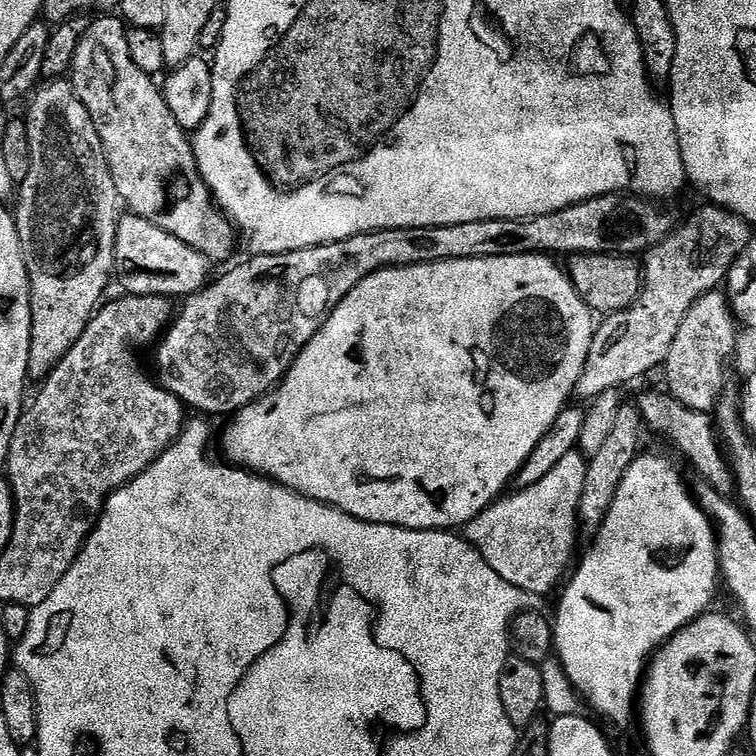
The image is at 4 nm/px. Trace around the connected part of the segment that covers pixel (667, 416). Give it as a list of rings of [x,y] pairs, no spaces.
[[[660,390],[657,396],[644,396],[638,400],[638,407],[645,425],[660,436],[666,436],[680,450],[681,454],[692,463],[693,468],[705,479],[711,488],[723,496],[731,497],[737,491],[736,475],[732,473],[731,463],[721,441],[713,413],[691,412],[682,402]]]

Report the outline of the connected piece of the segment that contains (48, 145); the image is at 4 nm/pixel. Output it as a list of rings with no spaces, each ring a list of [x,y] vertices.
[[[64,78],[49,79],[37,87],[30,103],[26,119],[32,161],[26,182],[18,186],[14,215],[30,282],[32,329],[28,375],[33,381],[43,382],[58,362],[62,362],[70,346],[82,338],[82,330],[86,330],[105,299],[108,271],[111,273],[116,267],[116,224],[122,215],[122,205],[110,174],[102,138],[98,138],[98,130],[94,130],[94,122],[71,83]]]

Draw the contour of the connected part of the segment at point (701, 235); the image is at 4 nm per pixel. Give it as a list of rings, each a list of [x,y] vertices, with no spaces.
[[[707,207],[698,209],[681,228],[680,225],[673,227],[672,233],[661,244],[648,249],[642,260],[640,297],[626,310],[605,315],[601,324],[599,321],[598,327],[593,331],[590,354],[586,358],[586,366],[582,370],[582,378],[578,378],[575,391],[575,395],[581,396],[584,402],[595,400],[598,394],[606,394],[606,390],[623,389],[624,384],[634,383],[639,376],[644,376],[655,368],[657,371],[670,354],[670,346],[674,346],[674,338],[678,335],[678,326],[682,326],[682,318],[686,318],[686,314],[700,297],[707,292],[717,291],[727,281],[734,262],[754,239],[753,229],[747,220],[725,208]]]

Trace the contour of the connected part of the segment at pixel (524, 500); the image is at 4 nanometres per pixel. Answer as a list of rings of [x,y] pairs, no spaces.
[[[574,451],[570,454],[566,454],[565,458],[562,458],[561,462],[558,462],[554,466],[553,470],[550,470],[546,474],[545,478],[542,478],[542,481],[536,482],[533,486],[526,487],[524,489],[517,489],[513,491],[514,494],[505,495],[497,500],[495,503],[491,504],[486,511],[483,511],[478,518],[474,518],[470,523],[466,524],[464,527],[464,537],[468,543],[474,545],[482,558],[486,559],[487,565],[490,566],[492,570],[497,571],[502,578],[506,579],[506,582],[510,582],[512,586],[518,589],[526,590],[528,593],[538,593],[540,595],[546,596],[549,595],[549,591],[557,584],[561,583],[560,578],[563,576],[566,568],[570,564],[570,560],[574,554],[574,548],[576,546],[576,538],[578,534],[580,535],[580,504],[582,498],[583,485],[586,482],[586,472],[588,470],[588,460],[587,457],[580,451]]]

